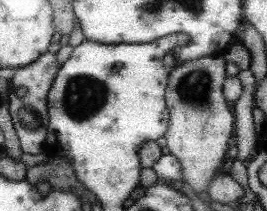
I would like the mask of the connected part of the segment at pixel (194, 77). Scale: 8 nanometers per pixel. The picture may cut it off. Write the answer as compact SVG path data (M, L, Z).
M223 54L181 62L170 71L166 89L166 104L170 110L170 128L165 136L167 150L181 164L182 181L195 192L207 191L209 182L225 160L233 136L235 116L227 99L223 98L223 82L226 82Z

